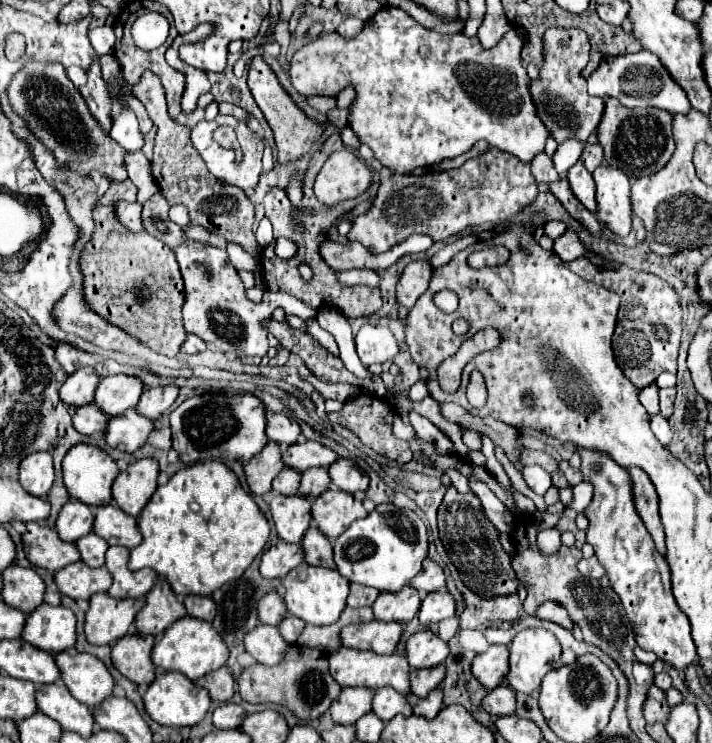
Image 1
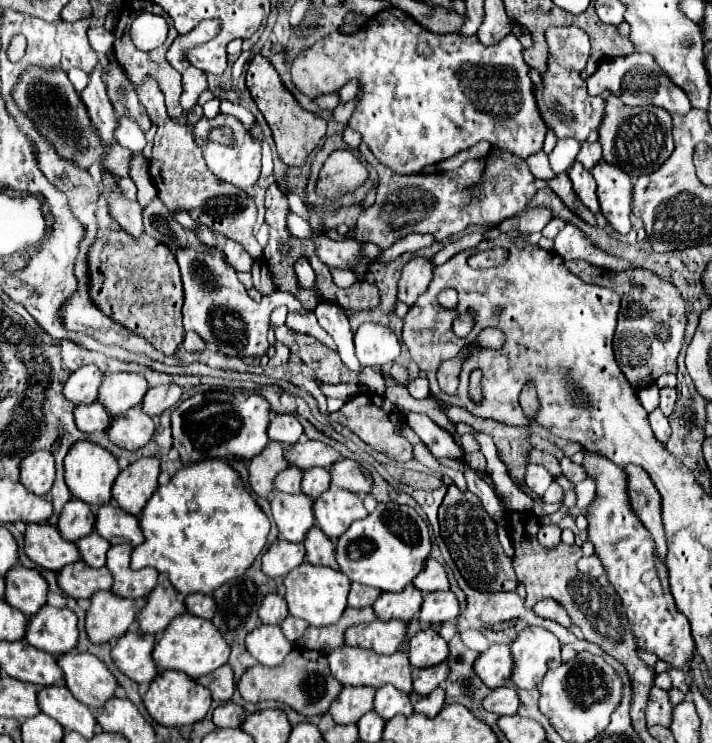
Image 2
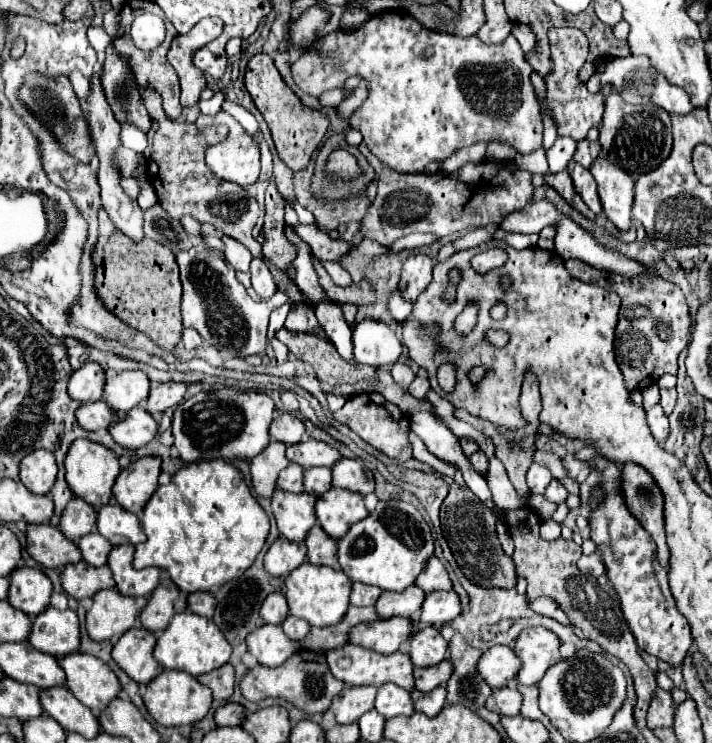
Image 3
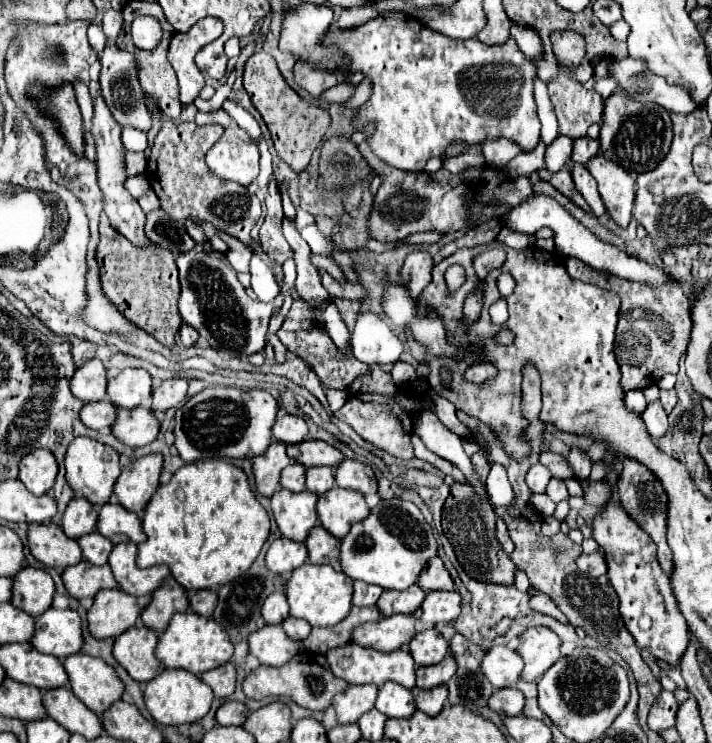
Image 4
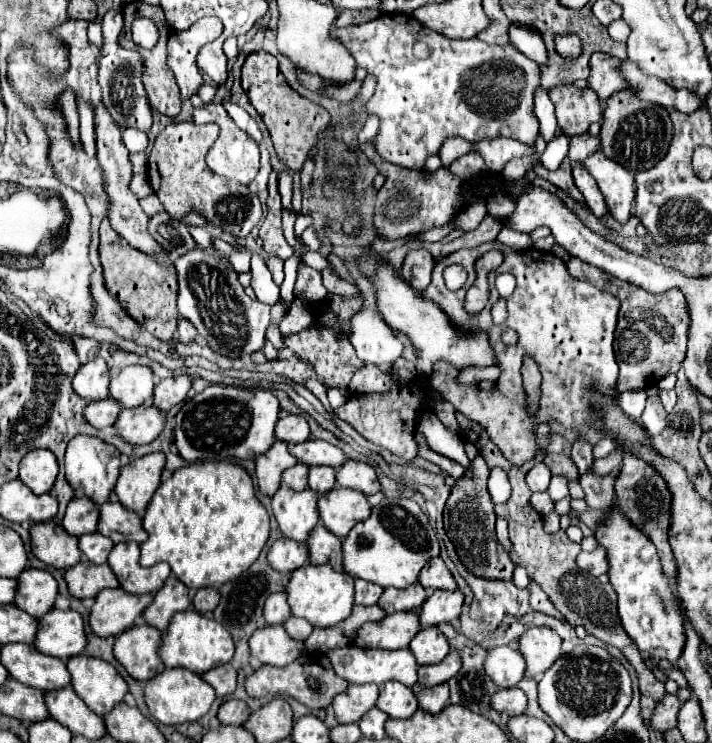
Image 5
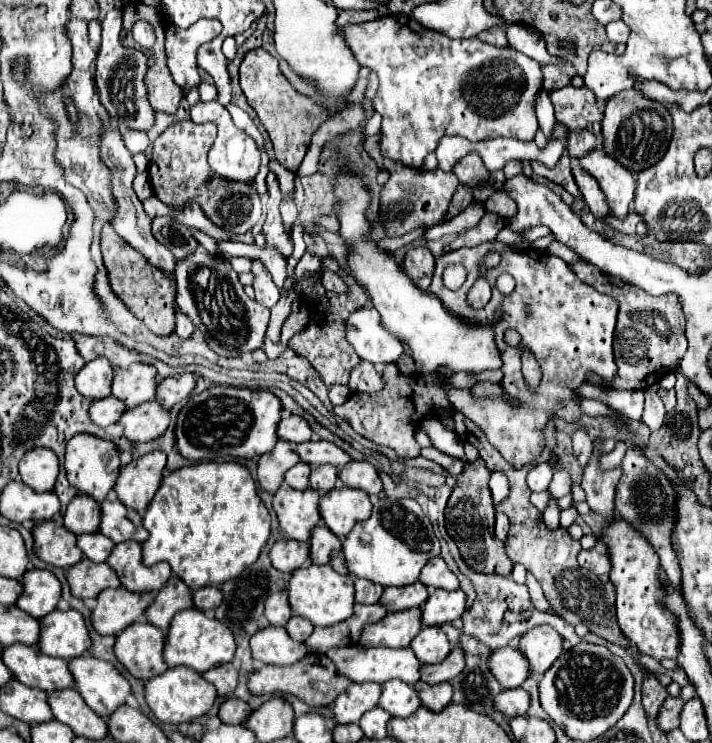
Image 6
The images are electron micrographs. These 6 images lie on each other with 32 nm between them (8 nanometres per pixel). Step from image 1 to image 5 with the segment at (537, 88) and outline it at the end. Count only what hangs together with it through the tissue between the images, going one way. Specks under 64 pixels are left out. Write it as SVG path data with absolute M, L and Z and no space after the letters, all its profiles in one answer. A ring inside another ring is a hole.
M558 36L556 50L564 58L576 58L580 54L580 38L578 36ZM558 84L550 88L550 100L556 106L558 126L566 136L586 132L592 122L602 120L598 96L588 88Z

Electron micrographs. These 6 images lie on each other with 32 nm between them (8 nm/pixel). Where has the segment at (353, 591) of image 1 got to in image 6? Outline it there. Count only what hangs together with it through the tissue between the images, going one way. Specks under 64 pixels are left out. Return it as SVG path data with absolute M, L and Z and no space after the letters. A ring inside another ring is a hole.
M356 578L354 586L356 586L356 602L360 604L376 604L384 594L384 586L364 578Z

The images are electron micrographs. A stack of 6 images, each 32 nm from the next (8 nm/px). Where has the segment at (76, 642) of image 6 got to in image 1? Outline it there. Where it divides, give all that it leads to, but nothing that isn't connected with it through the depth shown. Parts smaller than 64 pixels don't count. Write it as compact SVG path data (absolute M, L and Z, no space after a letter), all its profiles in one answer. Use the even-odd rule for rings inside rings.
M44 602L26 618L22 640L50 654L72 650L76 644L76 616L70 608Z

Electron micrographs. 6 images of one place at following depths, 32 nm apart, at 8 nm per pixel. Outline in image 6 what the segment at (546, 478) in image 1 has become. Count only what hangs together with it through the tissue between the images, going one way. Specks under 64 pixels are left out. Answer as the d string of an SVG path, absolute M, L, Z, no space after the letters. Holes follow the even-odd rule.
M538 464L530 470L528 474L528 486L534 492L544 492L548 490L550 482L552 482L552 474L554 474L554 466L552 464Z

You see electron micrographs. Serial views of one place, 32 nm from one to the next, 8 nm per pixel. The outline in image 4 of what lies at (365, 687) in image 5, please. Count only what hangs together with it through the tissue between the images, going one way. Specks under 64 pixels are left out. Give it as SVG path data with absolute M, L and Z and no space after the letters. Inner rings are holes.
M372 684L366 686L348 686L344 692L336 694L332 706L336 710L336 718L340 724L358 722L362 714L374 708L378 696L378 688Z

